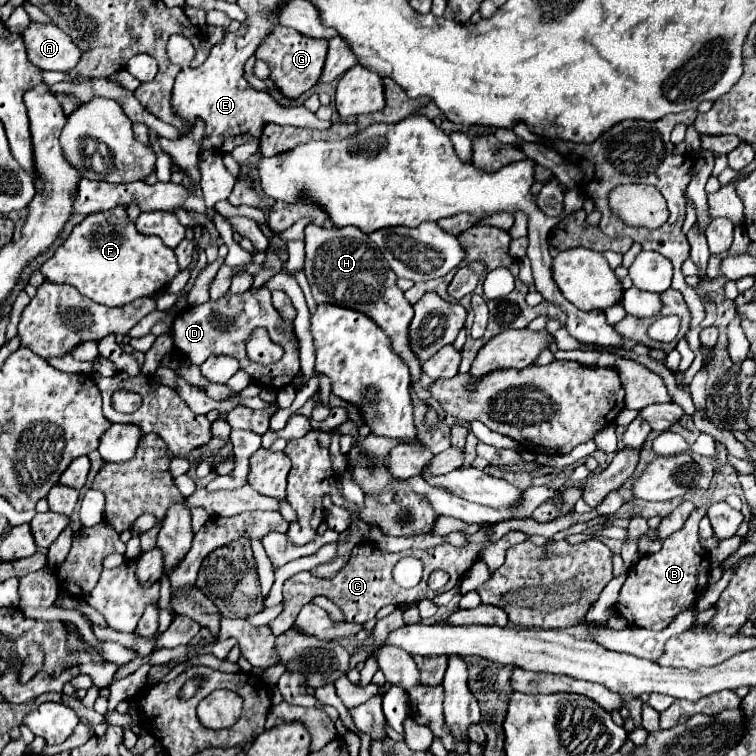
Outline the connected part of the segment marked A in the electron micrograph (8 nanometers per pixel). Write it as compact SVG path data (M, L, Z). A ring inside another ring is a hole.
M30 23L24 31L28 59L38 69L70 71L80 63L78 45L56 25Z

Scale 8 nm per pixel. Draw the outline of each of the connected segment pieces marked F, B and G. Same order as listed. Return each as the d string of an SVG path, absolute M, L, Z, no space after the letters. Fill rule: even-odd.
M116 205L116 209L86 215L56 253L42 263L40 271L46 279L70 283L102 305L126 305L140 297L164 293L178 273L178 259L174 249L168 249L160 237L144 237L128 219L124 205Z
M708 505L696 507L686 519L684 527L672 533L664 541L658 553L644 555L630 569L628 579L620 589L616 611L622 617L626 617L632 627L644 627L644 629L656 629L656 631L664 629L678 611L694 605L702 589L708 585L710 557L708 557L708 551L700 547L700 539L698 539L698 523L706 515L706 509Z
M276 27L264 39L264 43L258 47L256 59L266 61L268 67L270 67L270 71L272 71L270 77L276 81L276 87L280 87L286 97L296 99L304 91L308 91L310 87L314 87L318 83L318 79L322 75L322 69L324 69L326 53L328 53L328 39L304 37L304 35L296 33L296 29Z

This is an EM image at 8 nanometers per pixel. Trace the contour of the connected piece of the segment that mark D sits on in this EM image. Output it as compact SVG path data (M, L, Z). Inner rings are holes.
M266 287L260 289L248 289L240 295L226 293L218 301L206 301L196 307L186 307L176 319L174 319L174 349L178 355L188 357L192 365L202 365L212 355L230 355L240 361L240 367L262 387L282 389L288 383L294 381L296 373L300 371L300 359L298 359L298 339L294 333L294 323L286 321L272 305L270 291ZM264 327L268 329L272 341L278 341L284 347L284 357L278 363L272 365L260 365L248 359L244 341L248 335L256 329Z

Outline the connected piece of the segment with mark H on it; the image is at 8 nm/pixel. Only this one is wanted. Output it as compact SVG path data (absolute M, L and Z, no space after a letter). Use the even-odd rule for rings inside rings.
M318 225L306 227L306 277L312 287L316 303L332 303L350 307L372 317L392 341L392 349L408 363L412 381L420 377L422 365L408 347L408 323L412 319L412 305L396 287L396 275L384 255L372 245L368 235L356 227L328 229Z

